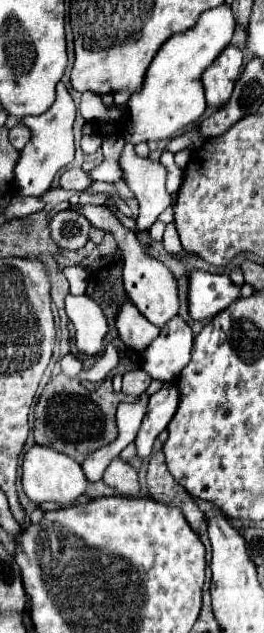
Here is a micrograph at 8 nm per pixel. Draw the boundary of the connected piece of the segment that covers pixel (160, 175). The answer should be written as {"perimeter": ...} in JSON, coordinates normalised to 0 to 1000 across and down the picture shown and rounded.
{"perimeter":[[[473,226],[451,258],[473,273],[473,289],[527,314],[527,343],[511,349],[511,365],[534,371],[640,327],[640,305],[625,302],[633,264],[602,254],[519,248],[504,229],[489,226]]]}

